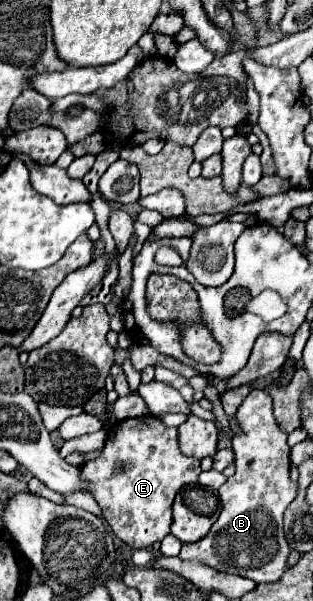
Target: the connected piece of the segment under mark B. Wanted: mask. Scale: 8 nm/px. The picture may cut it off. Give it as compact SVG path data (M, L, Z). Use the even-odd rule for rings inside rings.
M251 390L235 416L243 434L233 438L237 472L219 488L221 514L205 538L181 546L179 558L199 560L219 572L251 578L257 584L271 584L283 576L291 552L283 536L283 512L295 498L297 484L289 480L287 434L279 430L271 396L263 390Z

